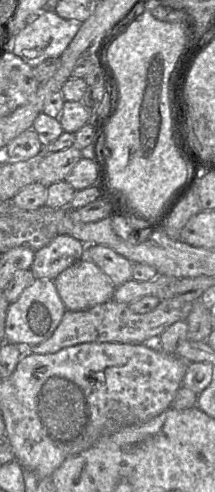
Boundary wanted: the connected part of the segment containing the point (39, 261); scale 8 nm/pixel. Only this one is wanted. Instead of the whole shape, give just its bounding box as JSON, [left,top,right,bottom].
[30,235,84,280]

